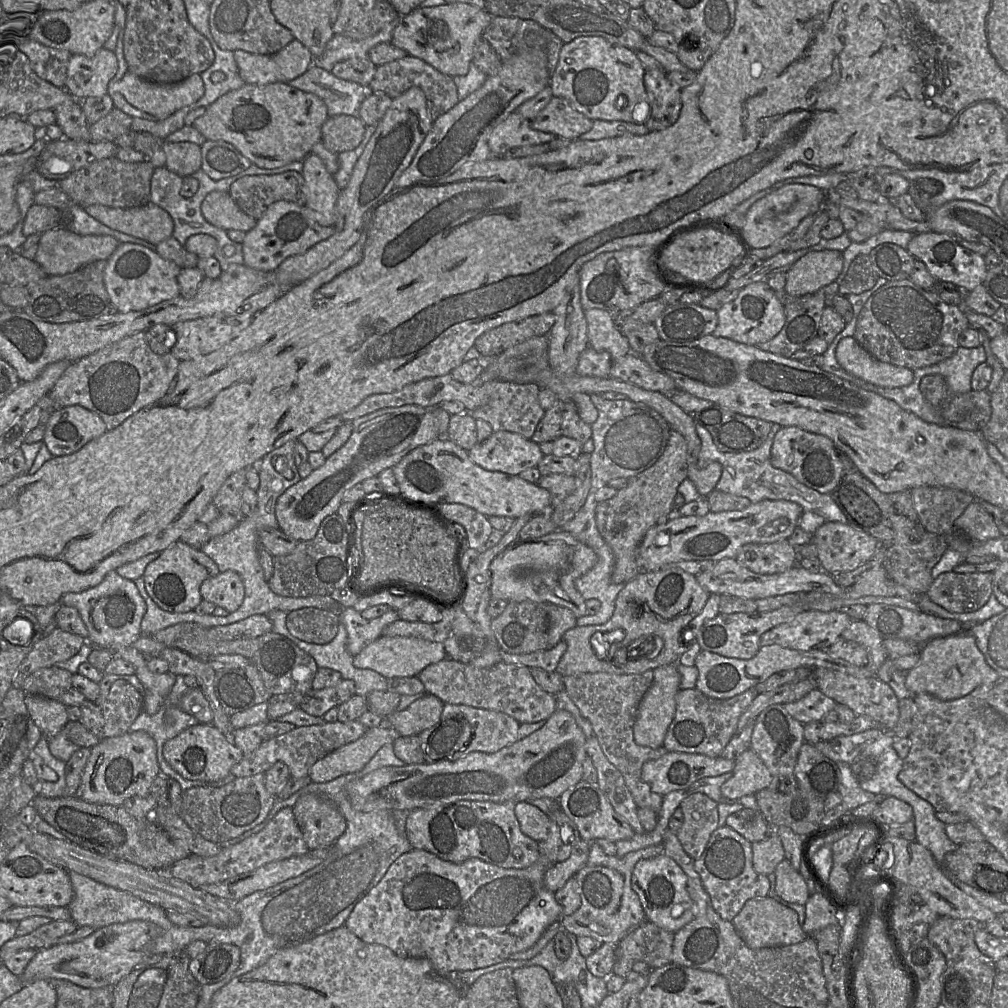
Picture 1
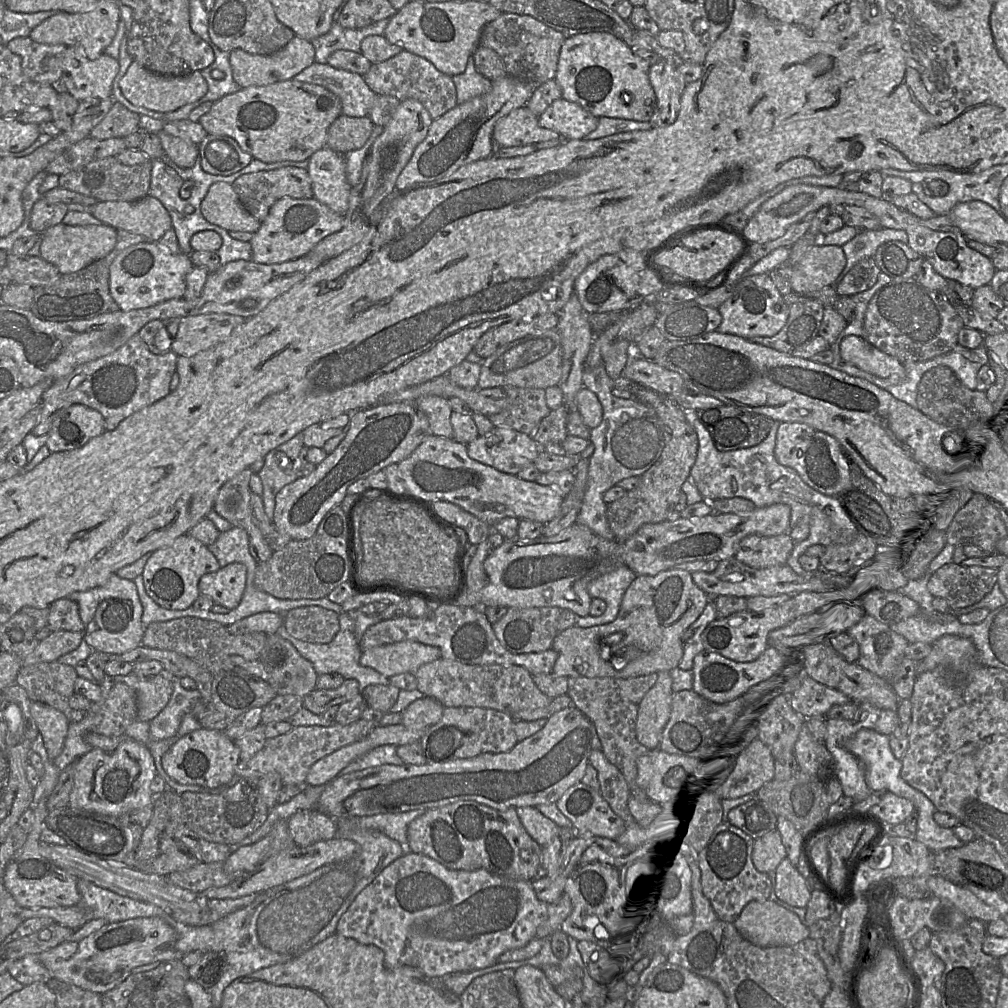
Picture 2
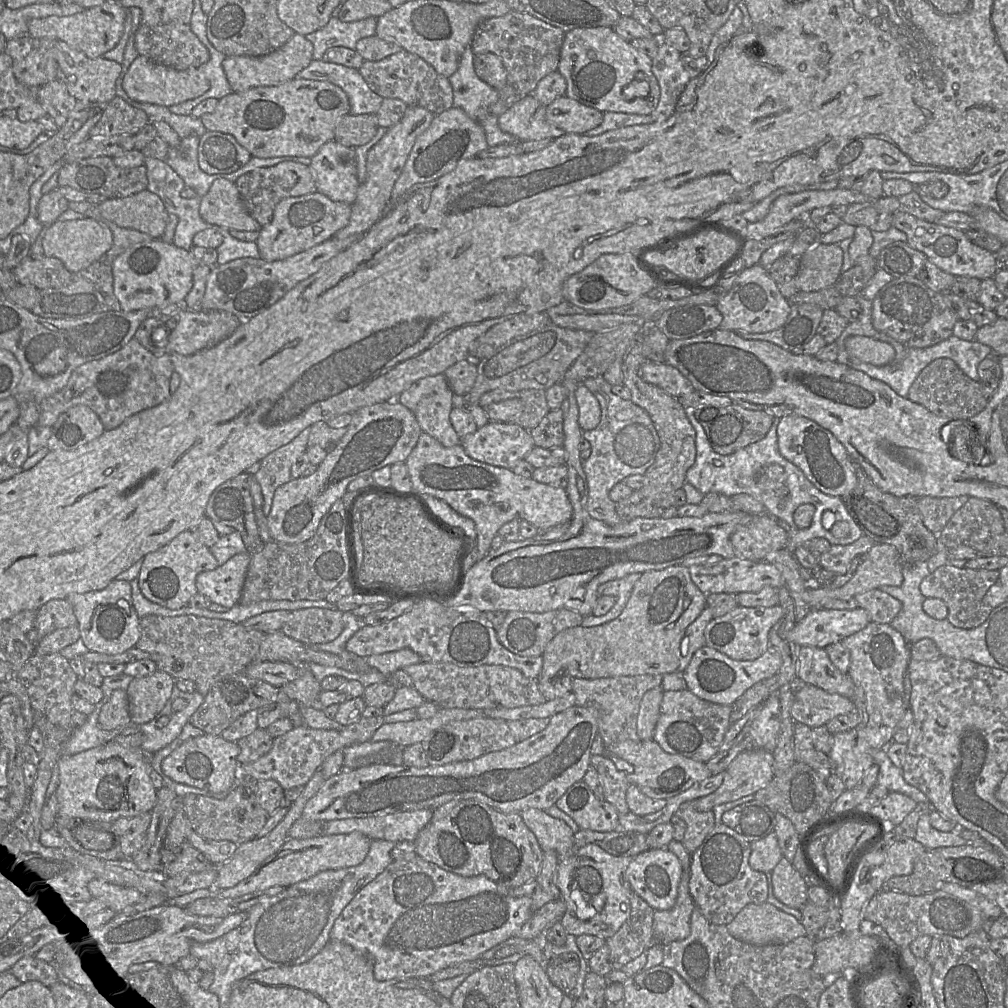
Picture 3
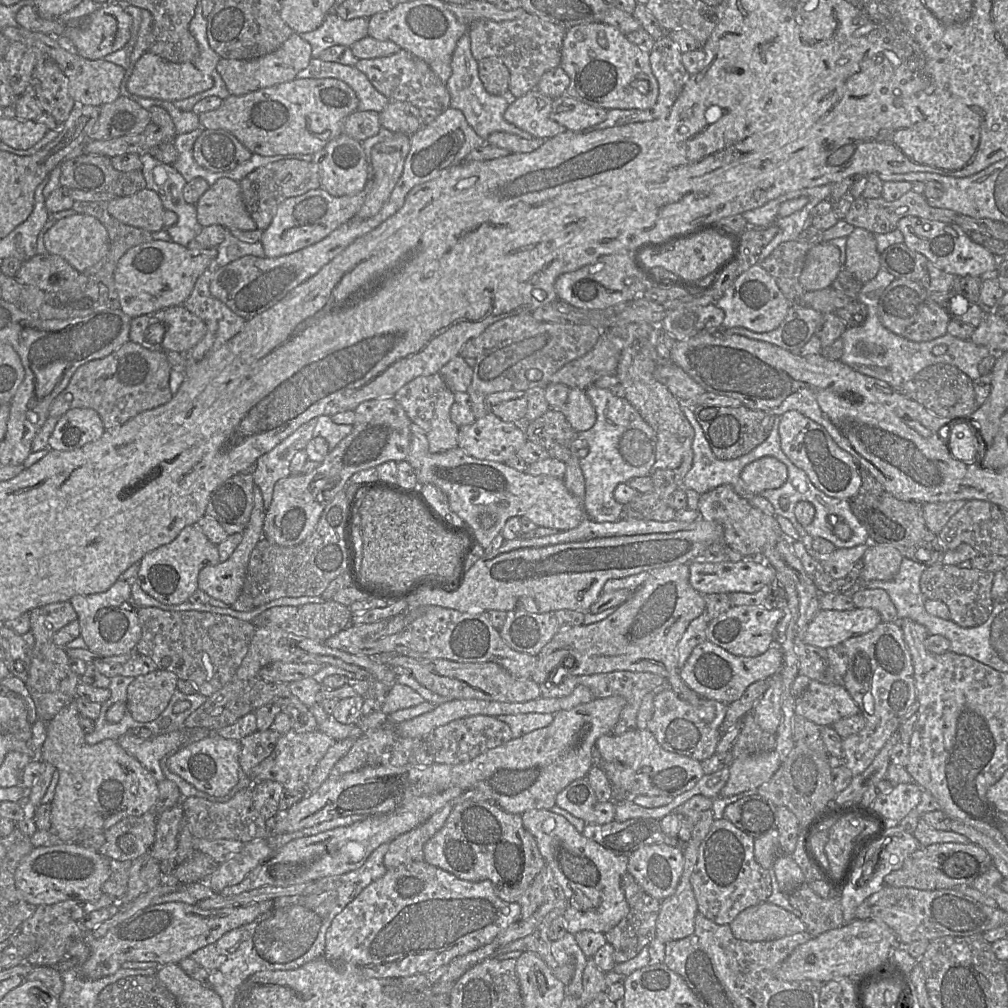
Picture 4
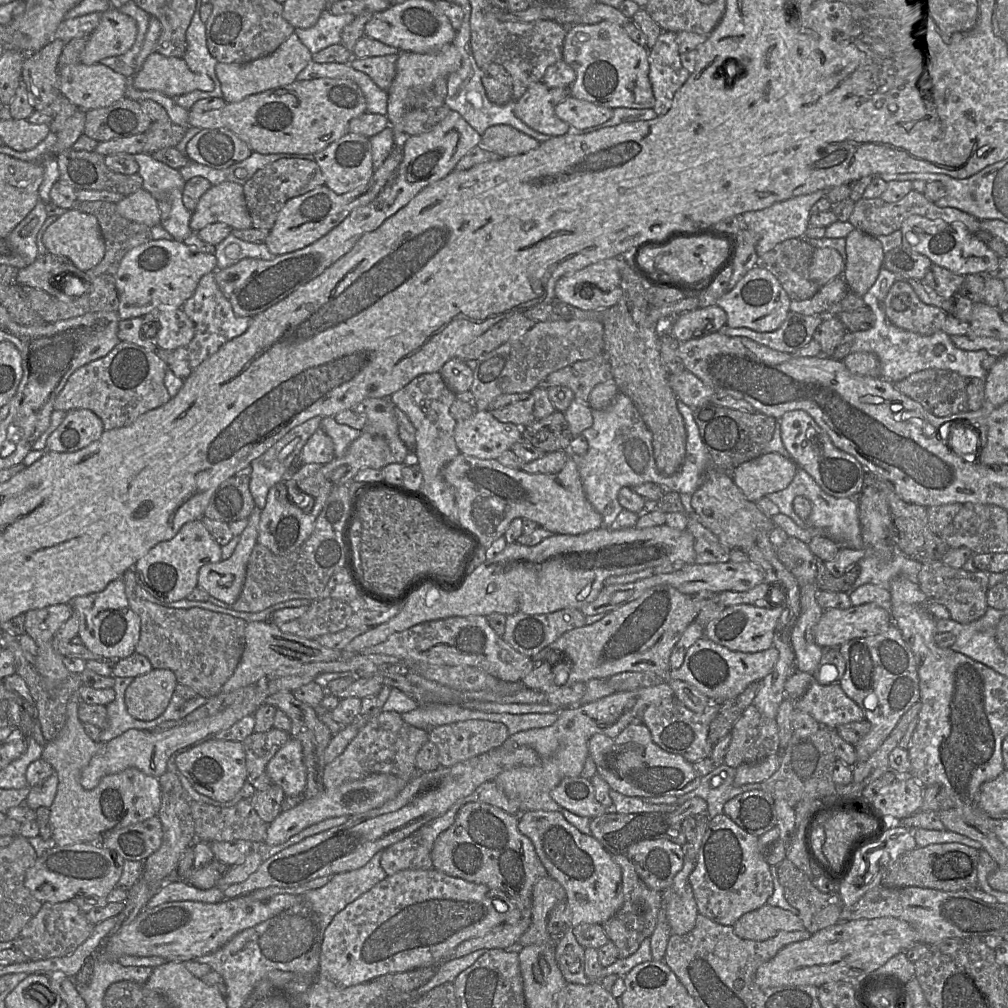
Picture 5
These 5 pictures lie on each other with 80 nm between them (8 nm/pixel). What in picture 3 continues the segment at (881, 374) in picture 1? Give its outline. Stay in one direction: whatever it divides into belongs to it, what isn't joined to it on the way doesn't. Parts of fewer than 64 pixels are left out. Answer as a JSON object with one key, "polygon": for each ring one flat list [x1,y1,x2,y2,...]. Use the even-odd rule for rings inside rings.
{"polygon":[[849,336,845,348,850,356,875,366,887,365,895,358,895,350,890,344,867,336]]}

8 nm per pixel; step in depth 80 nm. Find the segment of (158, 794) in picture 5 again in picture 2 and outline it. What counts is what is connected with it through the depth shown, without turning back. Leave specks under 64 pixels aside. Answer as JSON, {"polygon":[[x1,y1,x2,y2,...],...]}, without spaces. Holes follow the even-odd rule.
{"polygon":[[128,738,113,751,94,747,75,761,74,786,68,805,111,816,121,816,128,811,154,805,151,783,156,775,151,751,141,742]]}

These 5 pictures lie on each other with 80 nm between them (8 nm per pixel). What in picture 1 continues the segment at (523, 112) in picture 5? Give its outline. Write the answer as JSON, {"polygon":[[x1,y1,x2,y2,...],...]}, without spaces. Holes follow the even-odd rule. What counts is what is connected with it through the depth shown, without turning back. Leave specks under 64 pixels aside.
{"polygon":[[514,111,492,130,488,146,491,156,502,157,511,149,549,143,554,138,552,133,533,129,528,119]]}

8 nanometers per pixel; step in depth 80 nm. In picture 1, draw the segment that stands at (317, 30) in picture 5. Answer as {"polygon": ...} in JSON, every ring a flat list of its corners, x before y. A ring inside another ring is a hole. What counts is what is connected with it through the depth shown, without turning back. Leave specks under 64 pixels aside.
{"polygon":[[400,15,372,37,354,40,346,36,334,34,326,44,324,53,314,59,314,65,332,72,334,65,349,59,367,59,371,48,380,43,390,43,394,29,402,20]]}

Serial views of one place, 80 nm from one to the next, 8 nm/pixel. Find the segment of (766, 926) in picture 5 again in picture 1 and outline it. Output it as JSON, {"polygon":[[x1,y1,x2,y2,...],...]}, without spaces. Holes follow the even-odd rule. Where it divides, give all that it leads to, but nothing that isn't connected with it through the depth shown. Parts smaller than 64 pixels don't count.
{"polygon":[[768,896,747,900,731,922,739,937,751,949,793,945,808,937,798,921,797,913]]}

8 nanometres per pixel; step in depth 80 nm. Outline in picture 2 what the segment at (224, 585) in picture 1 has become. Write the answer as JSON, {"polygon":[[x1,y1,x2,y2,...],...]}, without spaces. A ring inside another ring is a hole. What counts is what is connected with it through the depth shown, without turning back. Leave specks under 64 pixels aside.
{"polygon":[[231,563,218,571,207,573,200,578,199,592,209,596,214,604,235,609,246,588,247,569,242,563]]}

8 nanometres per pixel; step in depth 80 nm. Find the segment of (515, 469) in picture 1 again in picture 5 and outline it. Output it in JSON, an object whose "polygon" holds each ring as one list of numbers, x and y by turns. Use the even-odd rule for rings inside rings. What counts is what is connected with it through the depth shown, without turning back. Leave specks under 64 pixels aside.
{"polygon":[[488,410,457,421,454,438,460,453,479,459,498,457,521,438,522,428,514,423,503,423]]}

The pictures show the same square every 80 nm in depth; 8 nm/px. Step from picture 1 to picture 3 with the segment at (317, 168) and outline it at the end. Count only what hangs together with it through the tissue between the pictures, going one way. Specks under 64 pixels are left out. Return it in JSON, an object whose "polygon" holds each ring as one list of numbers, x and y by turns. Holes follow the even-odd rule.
{"polygon":[[329,141,311,158,309,167,318,192,333,201,352,205,360,185,355,148]]}

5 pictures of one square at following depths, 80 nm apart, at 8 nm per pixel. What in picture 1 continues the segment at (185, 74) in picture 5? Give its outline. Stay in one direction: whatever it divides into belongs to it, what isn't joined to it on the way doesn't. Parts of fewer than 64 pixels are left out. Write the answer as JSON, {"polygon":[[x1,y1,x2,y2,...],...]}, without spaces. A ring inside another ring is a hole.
{"polygon":[[127,71,117,83,117,91,135,108,162,120,198,101,204,95,205,87,200,74,177,83,160,84]]}

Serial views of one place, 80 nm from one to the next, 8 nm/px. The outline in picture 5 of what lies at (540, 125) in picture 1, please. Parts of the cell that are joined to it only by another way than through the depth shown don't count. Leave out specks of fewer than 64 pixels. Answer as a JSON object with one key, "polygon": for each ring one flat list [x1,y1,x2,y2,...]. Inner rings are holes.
{"polygon":[[568,95,556,105,555,114,567,122,571,130,584,130,608,121,613,116,613,109]]}

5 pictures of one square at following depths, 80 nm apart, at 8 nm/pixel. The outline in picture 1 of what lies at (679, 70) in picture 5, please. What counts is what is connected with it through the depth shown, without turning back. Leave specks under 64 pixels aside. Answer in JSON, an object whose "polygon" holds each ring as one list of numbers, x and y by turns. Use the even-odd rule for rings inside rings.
{"polygon":[[662,68,646,71,644,86,650,104,650,117,644,125,650,132,672,126,681,111,681,88,667,78]]}

